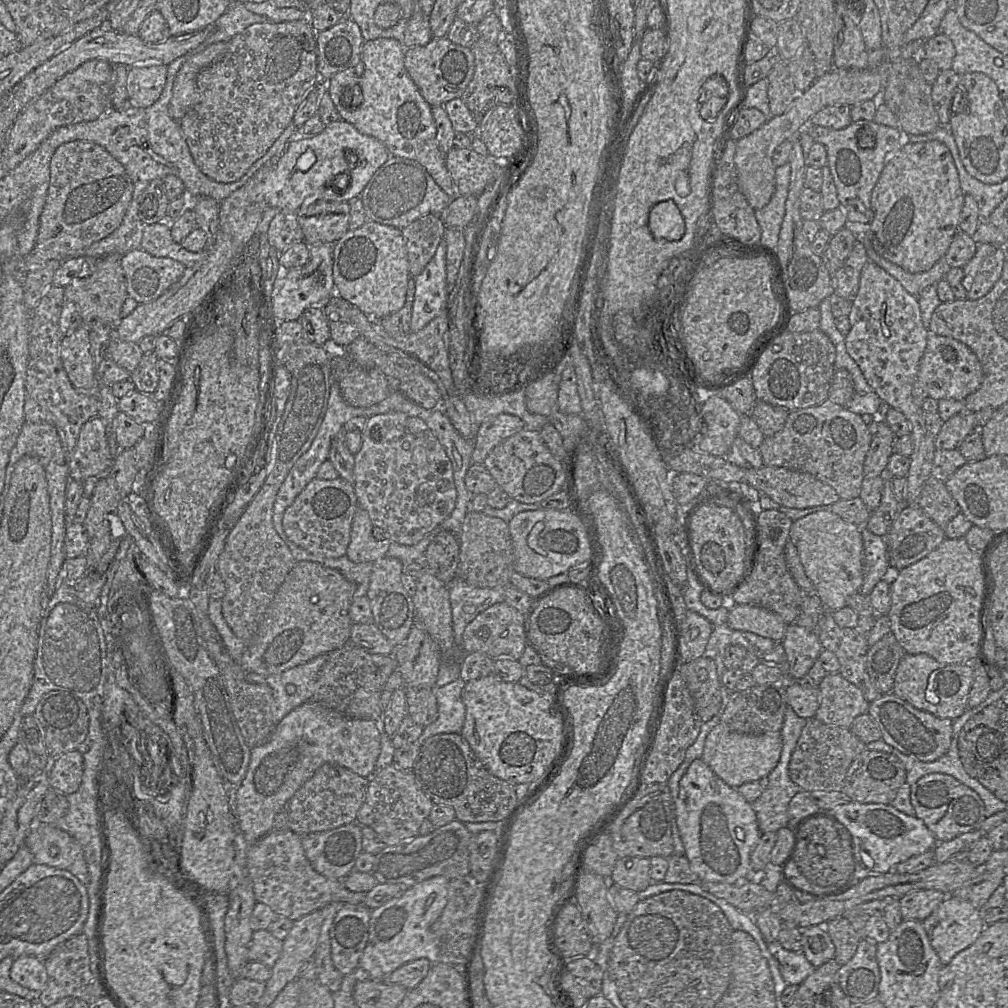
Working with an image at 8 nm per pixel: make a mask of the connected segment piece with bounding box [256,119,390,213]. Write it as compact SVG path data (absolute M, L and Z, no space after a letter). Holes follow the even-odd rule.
M342 119L325 124L324 130L318 135L312 138L294 138L287 144L276 168L256 187L256 203L265 203L267 207L276 208L279 212L296 213L306 198L319 196L325 190L333 191L333 195L338 196L336 201L352 202L360 196L373 174L389 157L390 152L381 142L360 133L352 124ZM339 174L350 176L349 189L344 193L333 190L334 177Z

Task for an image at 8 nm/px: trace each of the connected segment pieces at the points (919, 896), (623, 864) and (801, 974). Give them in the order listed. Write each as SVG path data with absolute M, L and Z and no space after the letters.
M915 890L899 899L903 919L924 921L947 895L938 890Z
M624 857L618 858L612 874L608 879L609 883L615 883L623 888L629 889L636 893L645 890L651 884L660 882L652 882L650 859L646 857Z
M778 941L767 943L786 985L800 985L815 969L802 952L783 948Z

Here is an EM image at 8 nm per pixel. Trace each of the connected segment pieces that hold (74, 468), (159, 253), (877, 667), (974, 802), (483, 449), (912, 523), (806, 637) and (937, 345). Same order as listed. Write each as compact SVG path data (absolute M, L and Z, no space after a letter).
M97 415L81 427L77 444L68 455L69 477L93 482L104 475L114 461L105 426Z
M175 221L149 224L144 227L140 248L155 257L167 257L192 267L203 259L202 252L190 252L171 236Z
M892 632L870 645L866 655L866 668L875 688L880 693L893 689L895 673L905 651Z
M930 773L919 778L911 787L911 804L915 816L923 821L937 842L973 831L986 818L985 806L979 795L954 777L943 773Z
M501 413L488 418L478 426L473 442L472 463L483 464L493 448L524 428L525 423L514 415Z
M903 505L884 538L889 565L900 571L936 549L946 536L918 506Z
M788 624L781 644L788 660L788 677L804 680L823 649L815 630Z
M929 332L927 345L918 370L927 396L938 399L962 400L974 392L983 381L983 370L976 354L964 343Z

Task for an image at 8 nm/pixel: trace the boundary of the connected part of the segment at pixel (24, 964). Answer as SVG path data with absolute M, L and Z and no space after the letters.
M34 956L16 958L10 968L11 979L30 990L42 991L47 983L44 959Z

